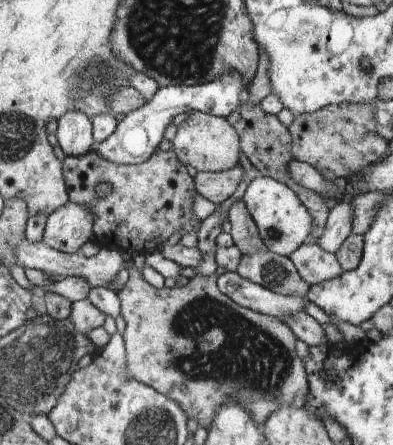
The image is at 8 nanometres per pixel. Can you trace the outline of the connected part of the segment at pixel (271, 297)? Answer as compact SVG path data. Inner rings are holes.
M227 271L218 277L219 288L236 304L273 317L284 318L304 311L308 297L288 296L268 290L242 278L237 271Z

